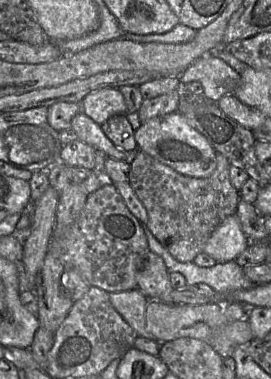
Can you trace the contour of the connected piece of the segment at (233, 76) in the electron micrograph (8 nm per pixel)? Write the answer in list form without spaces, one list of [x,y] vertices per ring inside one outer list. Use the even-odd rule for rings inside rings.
[[[205,54],[195,62],[193,62],[179,77],[181,83],[189,83],[192,81],[200,82],[204,88],[203,95],[214,102],[227,94],[233,94],[234,89],[240,81],[240,75],[222,59]]]

